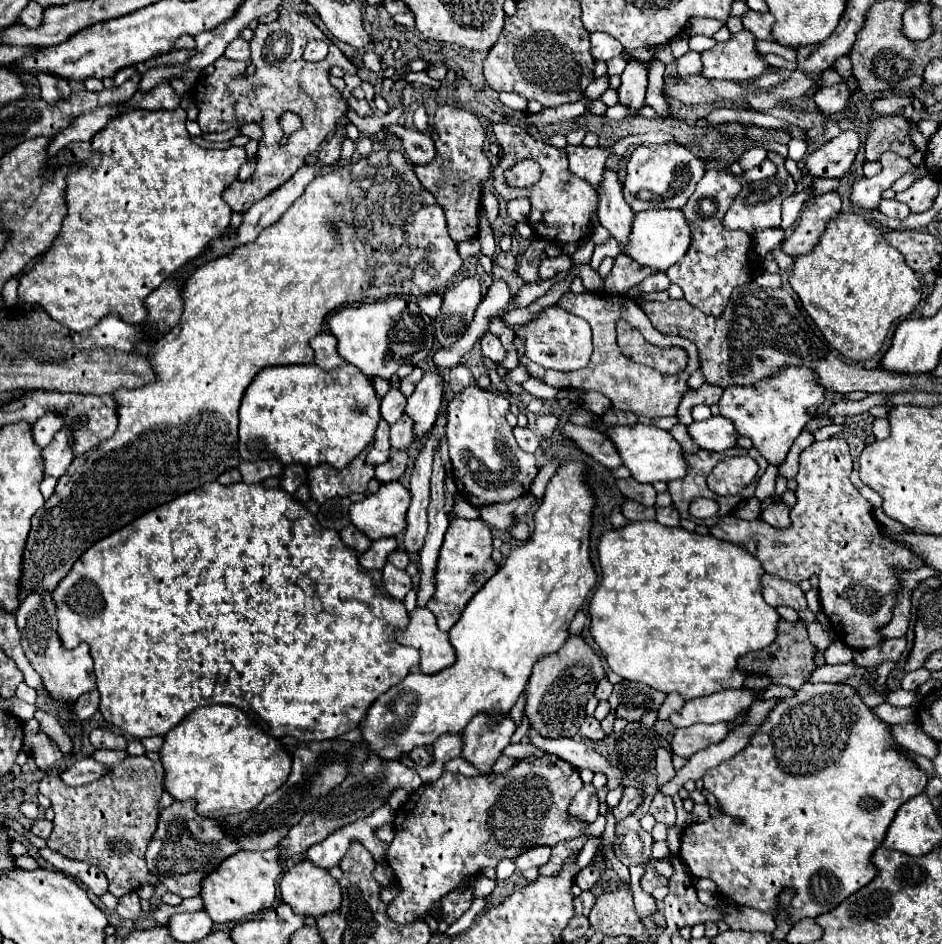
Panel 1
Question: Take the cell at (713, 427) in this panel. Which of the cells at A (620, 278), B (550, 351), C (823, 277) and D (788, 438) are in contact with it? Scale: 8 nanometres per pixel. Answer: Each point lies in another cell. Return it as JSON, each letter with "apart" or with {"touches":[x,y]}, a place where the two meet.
{"A":"apart","B":"apart","C":"apart","D":{"touches":[731,422]}}

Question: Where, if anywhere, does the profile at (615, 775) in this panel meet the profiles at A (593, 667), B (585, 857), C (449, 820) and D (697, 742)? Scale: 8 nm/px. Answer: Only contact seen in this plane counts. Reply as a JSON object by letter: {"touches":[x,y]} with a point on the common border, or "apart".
{"A":{"touches":[549,737]},"B":"apart","C":{"touches":[564,759]},"D":"apart"}

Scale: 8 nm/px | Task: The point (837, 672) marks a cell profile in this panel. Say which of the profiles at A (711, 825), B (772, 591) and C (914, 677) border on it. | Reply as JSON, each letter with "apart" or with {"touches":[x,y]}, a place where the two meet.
{"A":{"touches":[824,681]},"B":"apart","C":"apart"}

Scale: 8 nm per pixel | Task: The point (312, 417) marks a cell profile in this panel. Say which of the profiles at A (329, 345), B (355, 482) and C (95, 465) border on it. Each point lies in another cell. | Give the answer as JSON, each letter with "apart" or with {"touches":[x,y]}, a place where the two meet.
{"A":{"touches":[328,370]},"B":{"touches":[339,468]},"C":{"touches":[245,391]}}

